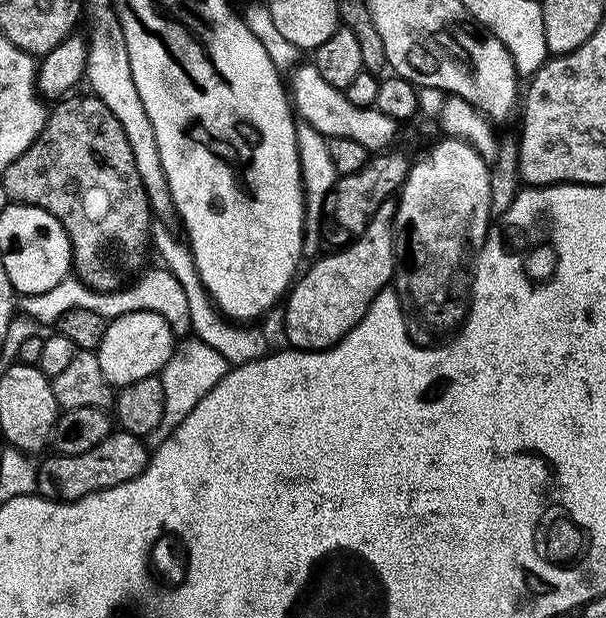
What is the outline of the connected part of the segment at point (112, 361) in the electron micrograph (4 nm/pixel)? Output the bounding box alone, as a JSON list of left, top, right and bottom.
[97,312,177,388]

